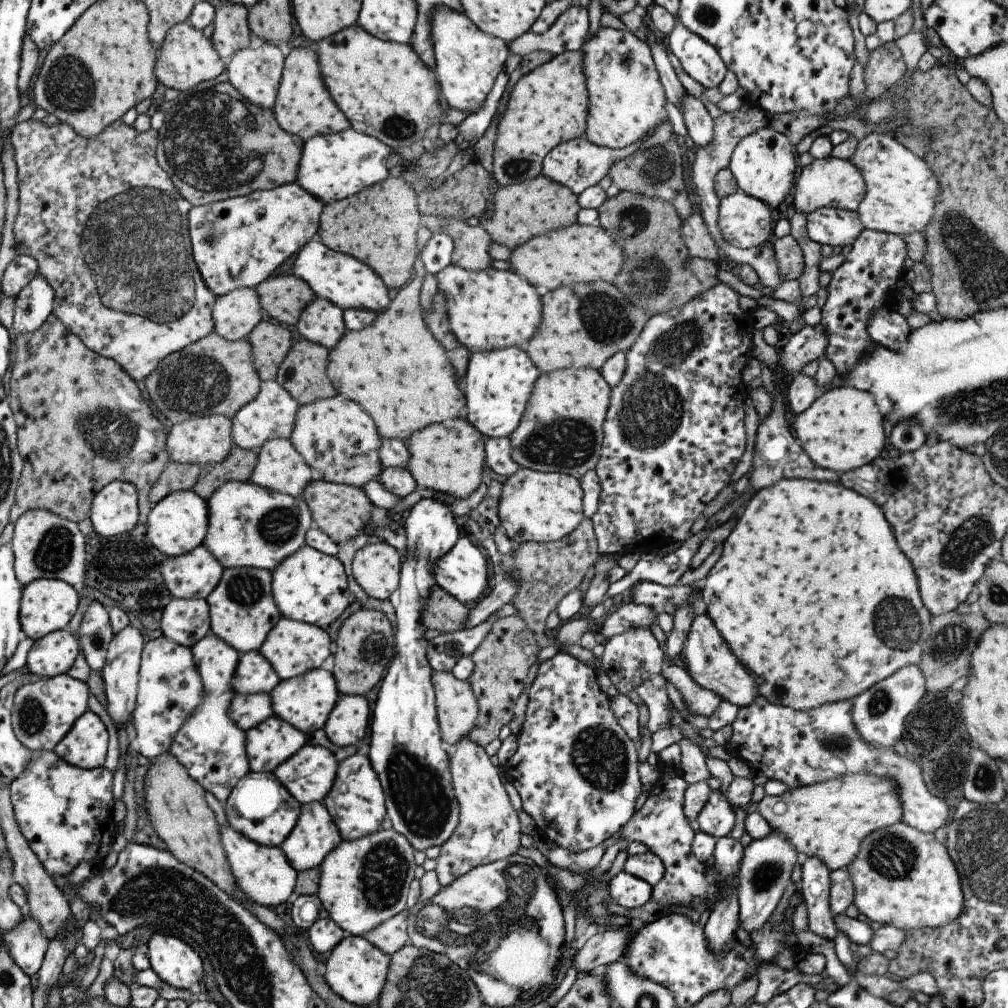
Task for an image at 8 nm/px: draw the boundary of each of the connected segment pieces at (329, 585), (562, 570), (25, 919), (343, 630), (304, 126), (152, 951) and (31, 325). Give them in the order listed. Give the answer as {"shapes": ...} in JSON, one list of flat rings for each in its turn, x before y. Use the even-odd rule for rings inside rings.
{"shapes":[[[301,545,270,571,271,594,281,617,327,628,350,604,350,592,341,561,307,546]],[[583,517,581,522,568,535,562,536,556,541,546,543,524,542,514,548,510,556,513,558,510,566,503,567,503,574,516,583,511,604,516,608,516,614,525,626,533,631,537,642,538,652,545,646,555,646,564,650,575,659,587,664,592,669,601,669,601,660,592,655,590,650,584,649,580,644,565,644,559,647,559,642,553,634,547,634,544,628,545,618,551,610,556,610,558,602,575,589,581,582,587,568,598,558,597,543,590,519]],[[25,909,20,921,2,935,2,944,11,960,25,974,31,976,38,971,43,960,48,940,42,935,39,923]],[[359,609,343,620,335,634,334,665,331,670,340,695,364,695,390,665,395,652,394,628,389,619,373,609]],[[308,47,292,48,285,56,271,110,279,128,298,136,303,142,317,135,330,135,350,127,345,115,331,100,319,72,316,54]],[[155,930,146,942,149,967,170,987,188,989,203,974,201,958,179,936]],[[35,275,14,296,12,327,17,333,28,333,39,328,53,304,53,291,45,279]]]}

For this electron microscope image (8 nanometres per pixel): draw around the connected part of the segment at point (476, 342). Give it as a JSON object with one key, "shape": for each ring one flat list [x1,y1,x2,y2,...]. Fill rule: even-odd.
{"shape":[[447,264,445,268,434,273,437,291,445,297,444,305,448,329,457,342,467,349,467,352,485,352,507,347,519,347,529,340,540,323,542,302,538,292,515,271,498,270,487,267,485,270,465,270,463,267]]}

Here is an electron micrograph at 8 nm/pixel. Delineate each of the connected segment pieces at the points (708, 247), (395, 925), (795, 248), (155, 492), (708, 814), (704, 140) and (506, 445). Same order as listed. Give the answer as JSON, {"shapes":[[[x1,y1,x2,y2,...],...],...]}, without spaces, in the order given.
{"shapes":[[[691,213,687,219,681,220,680,237,682,243,689,250,689,256,710,260,718,264,717,248,711,239,702,216]],[[405,909,381,924,375,925,361,936,389,957,407,944,407,915,408,912]],[[791,235,771,239,770,245,774,252,777,272,784,280,798,280,804,267,801,249]],[[169,461,167,468,163,469,157,480,152,482,148,499,155,504,168,492,191,491,199,471,199,465]],[[711,791,703,808,696,816,699,831,718,839,725,837,733,828,735,818,724,794]],[[685,91,678,110,681,112,687,134,692,142,699,147,708,145,713,134,712,119,701,100]],[[484,437,484,464,493,472,509,476,519,468,510,452,511,445,507,437]]]}

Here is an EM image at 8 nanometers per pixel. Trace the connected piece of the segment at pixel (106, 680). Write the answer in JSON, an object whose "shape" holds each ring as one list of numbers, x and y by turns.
{"shape":[[130,625,123,627,117,634,114,634,109,641,106,657,99,673,104,684,104,709,111,722,124,719,128,711,134,708,138,681,138,666,140,665,140,654,143,645,141,635]]}

